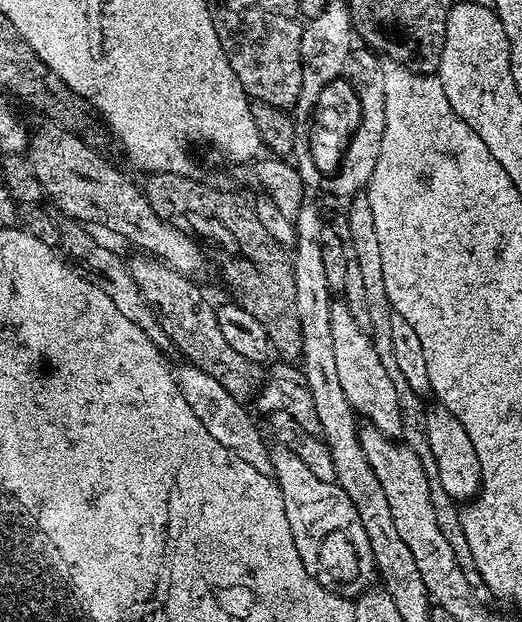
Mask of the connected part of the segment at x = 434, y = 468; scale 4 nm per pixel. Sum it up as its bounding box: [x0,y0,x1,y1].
[347,194,493,602]

